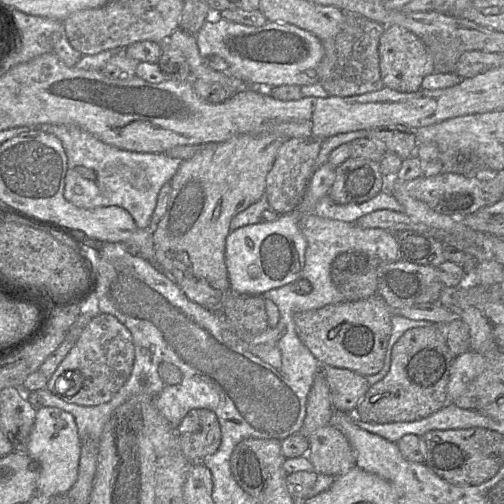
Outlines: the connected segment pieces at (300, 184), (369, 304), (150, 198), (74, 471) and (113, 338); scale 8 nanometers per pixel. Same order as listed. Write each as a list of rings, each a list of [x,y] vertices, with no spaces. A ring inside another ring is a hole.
[[[294,137],[284,142],[277,151],[274,164],[266,176],[266,198],[270,209],[279,215],[294,211],[302,201],[315,171],[316,159],[326,138]]]
[[[379,295],[329,304],[316,310],[294,315],[296,333],[319,364],[351,370],[368,376],[384,366],[386,350],[392,332],[394,310]]]
[[[42,124],[29,131],[44,131],[55,135],[62,142],[67,155],[68,167],[65,175],[63,195],[66,200],[81,208],[96,208],[102,206],[119,206],[126,209],[140,228],[147,228],[154,212],[158,195],[167,182],[170,182],[184,160],[173,158],[165,153],[134,152],[120,149],[98,139],[93,134],[75,125]],[[80,185],[82,194],[75,194],[73,187]]]
[[[41,406],[37,409],[26,452],[41,467],[38,494],[56,497],[67,493],[78,478],[81,457],[81,438],[74,416],[60,408]]]
[[[97,314],[88,322],[75,346],[49,377],[46,389],[64,401],[77,405],[107,403],[129,379],[134,358],[131,332],[116,317]]]

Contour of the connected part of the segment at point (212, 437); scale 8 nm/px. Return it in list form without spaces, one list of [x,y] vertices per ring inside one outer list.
[[[198,409],[200,427],[192,433],[179,434],[181,450],[192,463],[200,463],[214,453],[221,442],[221,430],[216,414],[208,409]]]

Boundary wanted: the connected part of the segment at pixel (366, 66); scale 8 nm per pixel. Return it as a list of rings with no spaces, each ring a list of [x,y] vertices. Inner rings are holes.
[[[344,13],[342,29],[333,37],[322,41],[324,55],[318,65],[318,83],[332,96],[354,96],[380,90],[384,87],[379,66],[379,40],[387,25],[370,20],[359,13]]]

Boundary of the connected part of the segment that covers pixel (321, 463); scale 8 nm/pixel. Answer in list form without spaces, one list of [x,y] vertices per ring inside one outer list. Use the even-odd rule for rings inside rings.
[[[328,424],[316,429],[309,437],[307,458],[317,474],[338,477],[355,466],[354,450],[337,427]]]

